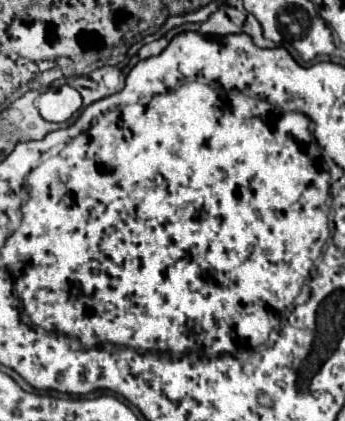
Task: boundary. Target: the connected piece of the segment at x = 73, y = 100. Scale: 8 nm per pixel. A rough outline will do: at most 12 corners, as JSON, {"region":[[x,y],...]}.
{"region":[[71,86],[49,88],[39,112],[49,122],[65,122],[81,108]]}

